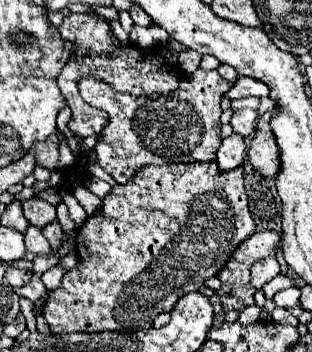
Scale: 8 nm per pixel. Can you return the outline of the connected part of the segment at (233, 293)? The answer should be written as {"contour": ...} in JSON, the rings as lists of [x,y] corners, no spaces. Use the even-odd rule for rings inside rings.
{"contour":[[[261,231],[245,239],[239,249],[233,253],[229,263],[221,269],[219,279],[223,287],[217,291],[225,311],[243,311],[245,307],[253,305],[253,289],[249,285],[249,271],[251,267],[263,257],[275,257],[281,249],[281,233],[277,231]]]}

